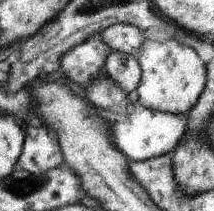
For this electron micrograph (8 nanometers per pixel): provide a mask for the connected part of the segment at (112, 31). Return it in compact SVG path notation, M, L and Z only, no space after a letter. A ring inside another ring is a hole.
M114 23L100 32L103 43L111 50L125 51L137 55L142 48L146 37L142 29L137 26L124 23Z

